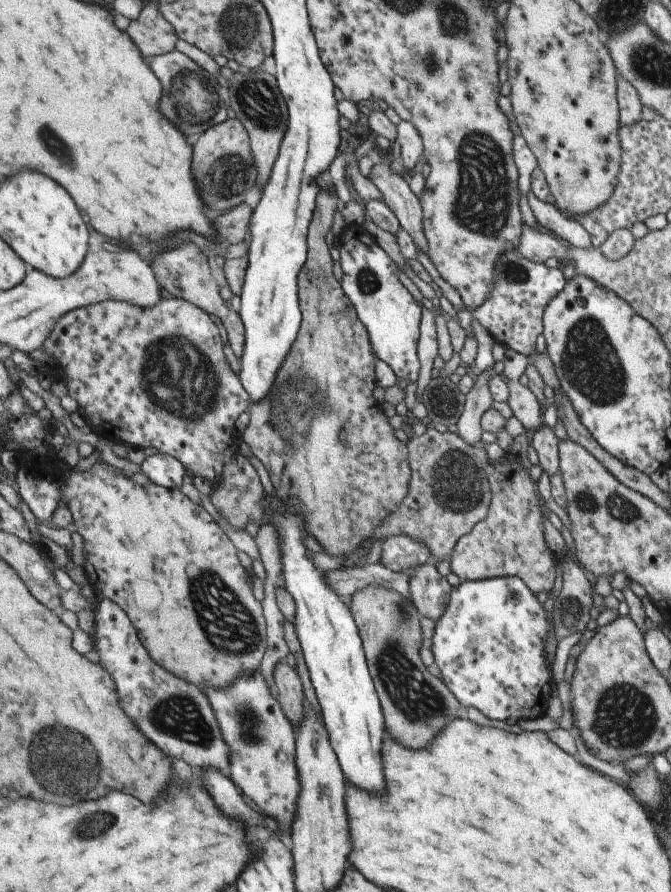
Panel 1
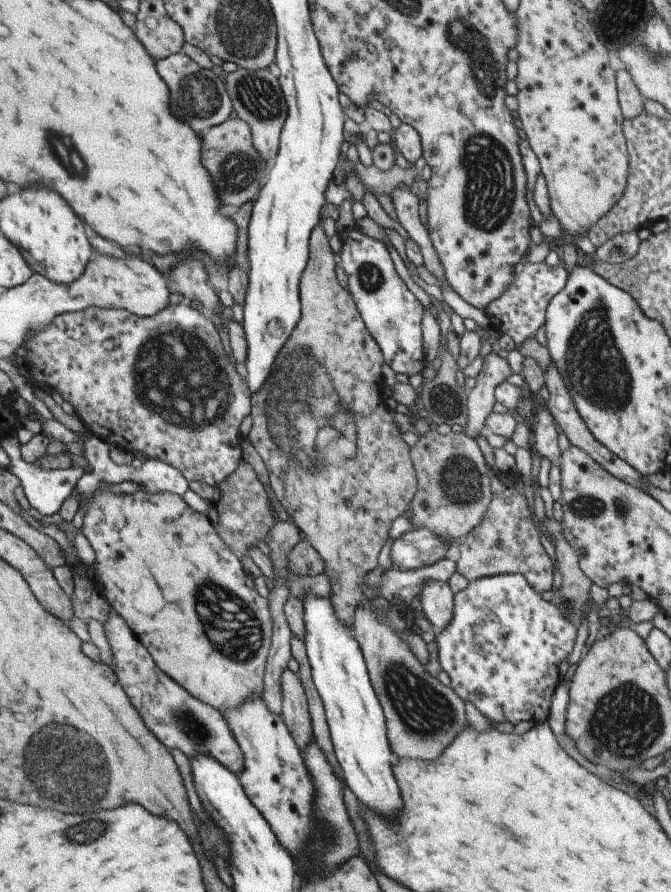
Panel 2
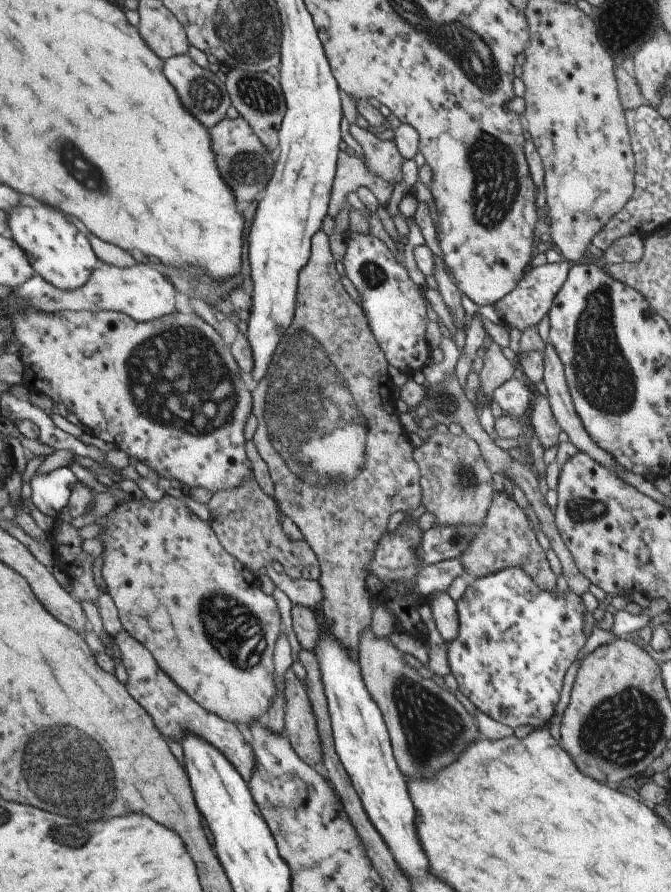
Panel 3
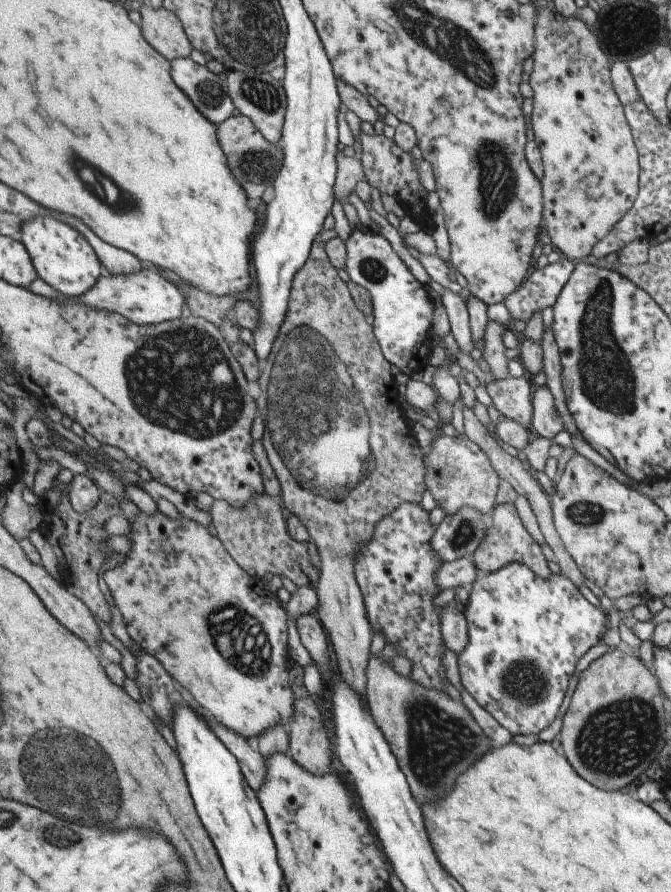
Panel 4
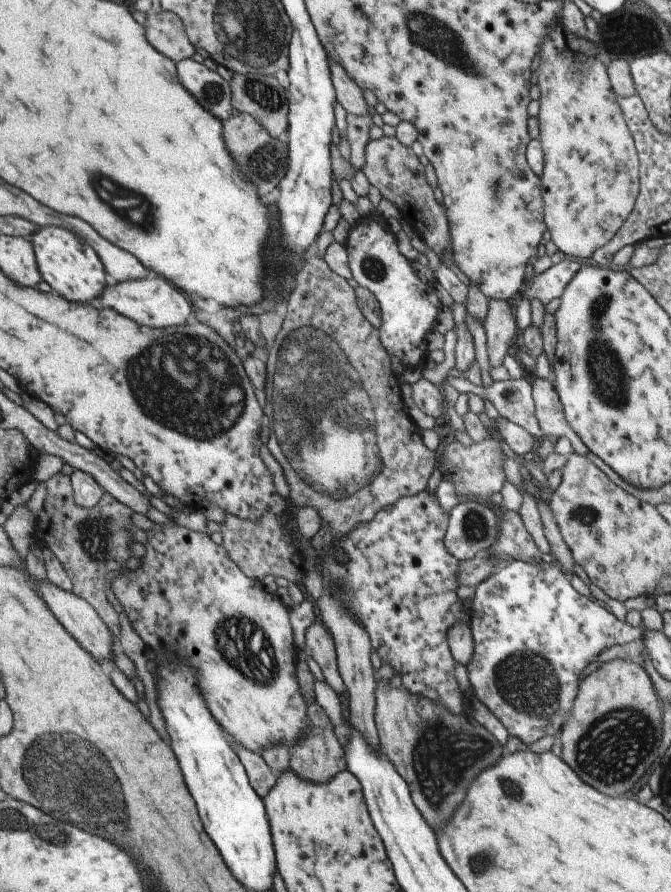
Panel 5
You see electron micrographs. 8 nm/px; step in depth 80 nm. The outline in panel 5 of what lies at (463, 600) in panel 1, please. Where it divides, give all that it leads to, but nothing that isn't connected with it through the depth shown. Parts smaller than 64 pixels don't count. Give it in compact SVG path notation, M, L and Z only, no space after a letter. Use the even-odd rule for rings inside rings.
M519 559L509 560L507 563L502 564L493 574L475 586L469 616L468 627L474 642L474 653L465 667L471 688L477 700L483 706L486 706L491 711L491 714L501 722L507 734L519 738L521 742L528 746L535 740L543 738L543 736L553 736L560 731L567 718L568 711L573 706L574 698L578 691L578 684L581 682L579 674L583 672L587 664L592 662L602 650L615 645L623 645L625 642L631 642L631 640L641 639L645 630L641 625L639 628L627 625L624 620L619 620L612 612L608 612L601 603L596 602L593 598L577 593L569 583L568 574L561 570L557 564L549 564L543 561L532 563L531 561Z

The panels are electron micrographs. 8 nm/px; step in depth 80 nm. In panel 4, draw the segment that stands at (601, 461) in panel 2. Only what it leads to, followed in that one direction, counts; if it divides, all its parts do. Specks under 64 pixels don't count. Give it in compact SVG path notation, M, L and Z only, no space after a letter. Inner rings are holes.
M548 327L542 331L540 347L542 350L542 367L546 378L544 384L552 394L554 405L556 411L561 417L564 430L568 434L578 434L575 423L573 422L573 419L571 418L570 412L567 410L564 401L564 392L562 391L561 384L562 378L559 348L556 345L551 327Z

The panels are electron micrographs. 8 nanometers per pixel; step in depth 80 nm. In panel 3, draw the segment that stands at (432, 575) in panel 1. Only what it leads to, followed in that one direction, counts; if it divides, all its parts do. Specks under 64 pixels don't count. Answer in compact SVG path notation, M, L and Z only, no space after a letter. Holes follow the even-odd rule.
M446 592L435 593L429 606L436 629L445 643L450 643L458 633L456 604Z

